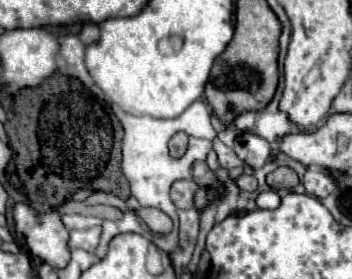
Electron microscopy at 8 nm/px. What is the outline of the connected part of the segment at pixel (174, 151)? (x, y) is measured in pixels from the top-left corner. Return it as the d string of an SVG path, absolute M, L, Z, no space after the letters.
M184 132L174 134L170 144L168 144L168 148L170 148L170 156L172 158L180 158L186 152L186 148L188 148L188 136Z

